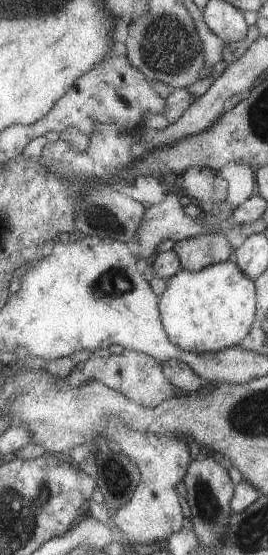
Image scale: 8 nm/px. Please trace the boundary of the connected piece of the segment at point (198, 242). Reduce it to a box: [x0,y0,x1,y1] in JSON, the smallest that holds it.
[171,228,232,272]

